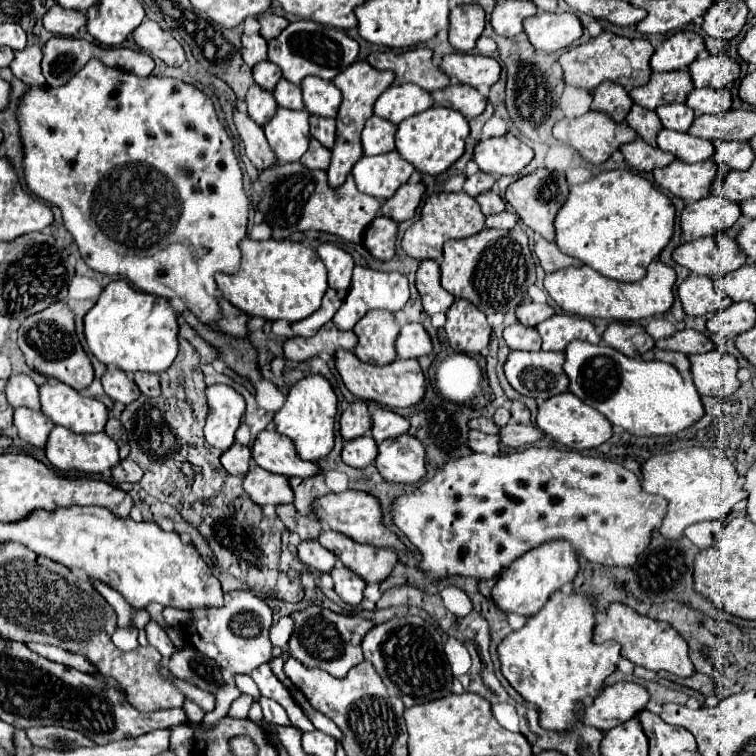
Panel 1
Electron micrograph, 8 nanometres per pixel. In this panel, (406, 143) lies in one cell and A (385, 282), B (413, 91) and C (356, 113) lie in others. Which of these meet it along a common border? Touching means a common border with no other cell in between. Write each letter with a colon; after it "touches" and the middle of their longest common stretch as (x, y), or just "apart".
A: apart
B: touches (416, 114)
C: apart

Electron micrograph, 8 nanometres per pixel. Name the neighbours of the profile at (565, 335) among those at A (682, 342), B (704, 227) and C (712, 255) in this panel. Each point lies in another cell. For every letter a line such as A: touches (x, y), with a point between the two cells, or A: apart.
A: apart
B: apart
C: apart

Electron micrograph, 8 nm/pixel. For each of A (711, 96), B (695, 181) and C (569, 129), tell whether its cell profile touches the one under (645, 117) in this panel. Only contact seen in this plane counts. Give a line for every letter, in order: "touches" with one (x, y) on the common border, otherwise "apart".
A: apart
B: apart
C: touches (631, 128)

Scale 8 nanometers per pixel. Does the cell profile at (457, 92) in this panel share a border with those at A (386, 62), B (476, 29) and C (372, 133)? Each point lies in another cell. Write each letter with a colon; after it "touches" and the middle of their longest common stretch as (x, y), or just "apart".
A: touches (442, 88)
B: apart
C: apart

